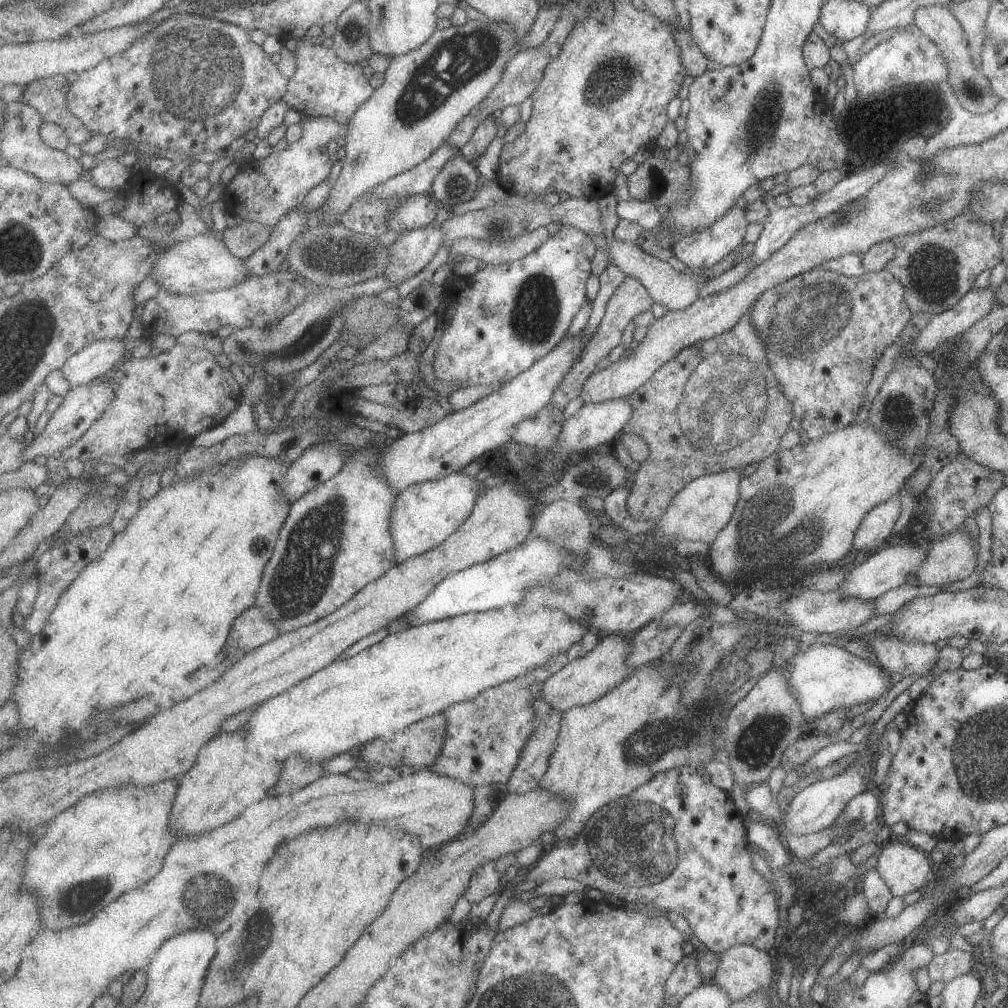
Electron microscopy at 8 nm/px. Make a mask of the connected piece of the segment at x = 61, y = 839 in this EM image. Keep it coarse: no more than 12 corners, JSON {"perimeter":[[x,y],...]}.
{"perimeter":[[180,779],[54,818],[23,886],[43,928],[87,924],[179,842]]}

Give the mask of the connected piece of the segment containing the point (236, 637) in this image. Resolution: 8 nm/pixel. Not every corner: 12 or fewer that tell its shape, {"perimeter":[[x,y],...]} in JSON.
{"perimeter":[[256,605],[235,620],[230,646],[253,650],[282,635]]}

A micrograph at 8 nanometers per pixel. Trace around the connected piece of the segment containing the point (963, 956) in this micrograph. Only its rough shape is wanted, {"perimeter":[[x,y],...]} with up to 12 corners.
{"perimeter":[[950,949],[934,955],[927,967],[930,983],[945,984],[973,972],[977,954]]}

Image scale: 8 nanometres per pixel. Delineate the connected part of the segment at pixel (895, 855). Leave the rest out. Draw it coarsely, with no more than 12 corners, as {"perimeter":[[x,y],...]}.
{"perimeter":[[887,836],[875,870],[893,897],[934,878],[926,854]]}

